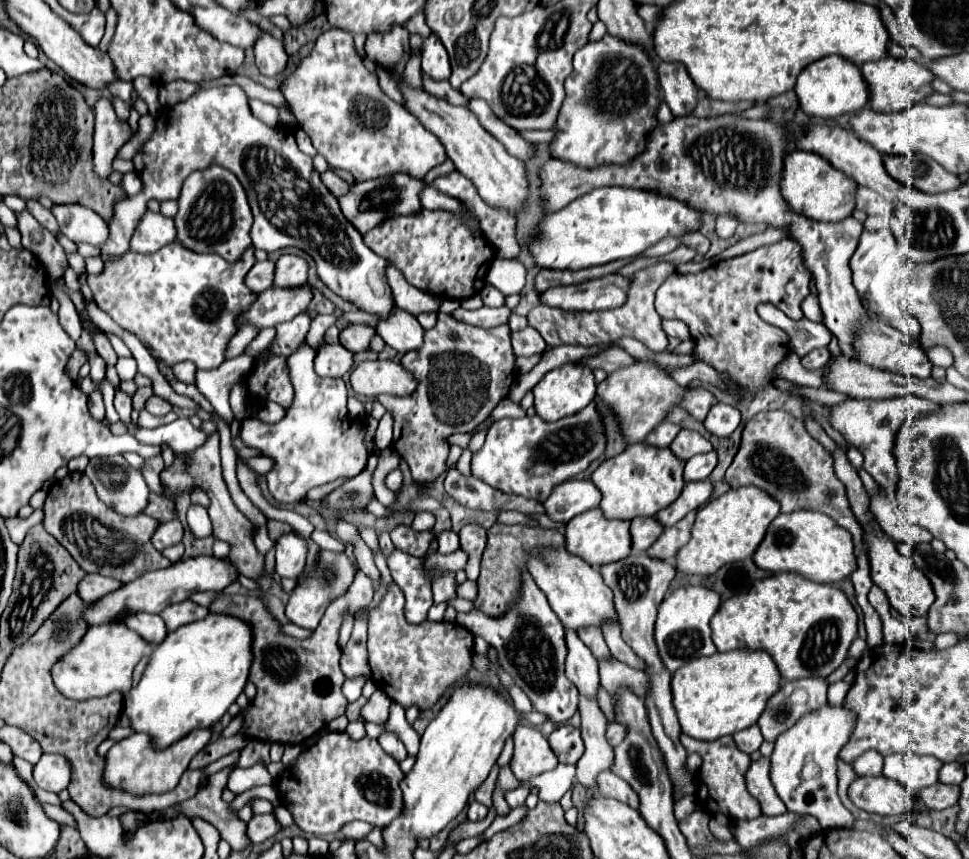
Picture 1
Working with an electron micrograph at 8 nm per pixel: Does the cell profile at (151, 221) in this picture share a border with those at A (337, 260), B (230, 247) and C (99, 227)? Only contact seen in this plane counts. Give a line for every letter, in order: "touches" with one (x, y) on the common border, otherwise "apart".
A: touches (135, 228)
B: touches (174, 228)
C: apart

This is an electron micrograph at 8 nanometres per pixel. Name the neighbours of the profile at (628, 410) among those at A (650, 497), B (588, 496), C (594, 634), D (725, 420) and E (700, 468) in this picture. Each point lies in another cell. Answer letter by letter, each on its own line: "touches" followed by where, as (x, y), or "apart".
A: touches (634, 443)
B: apart
C: apart
D: touches (708, 411)
E: apart

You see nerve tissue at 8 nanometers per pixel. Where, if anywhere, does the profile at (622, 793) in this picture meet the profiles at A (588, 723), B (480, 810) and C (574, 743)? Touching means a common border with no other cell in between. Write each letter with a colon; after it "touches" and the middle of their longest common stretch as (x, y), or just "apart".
A: touches (597, 777)
B: apart
C: apart

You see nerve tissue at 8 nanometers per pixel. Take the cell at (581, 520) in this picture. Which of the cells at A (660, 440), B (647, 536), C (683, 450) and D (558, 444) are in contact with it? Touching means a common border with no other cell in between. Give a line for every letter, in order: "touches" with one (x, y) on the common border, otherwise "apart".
A: apart
B: touches (630, 535)
C: apart
D: apart

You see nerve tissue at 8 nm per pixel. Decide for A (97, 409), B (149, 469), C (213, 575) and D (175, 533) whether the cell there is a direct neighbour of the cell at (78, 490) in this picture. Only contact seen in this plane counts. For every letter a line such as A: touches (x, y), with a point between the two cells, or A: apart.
A: apart
B: apart
C: touches (147, 572)
D: touches (152, 543)

